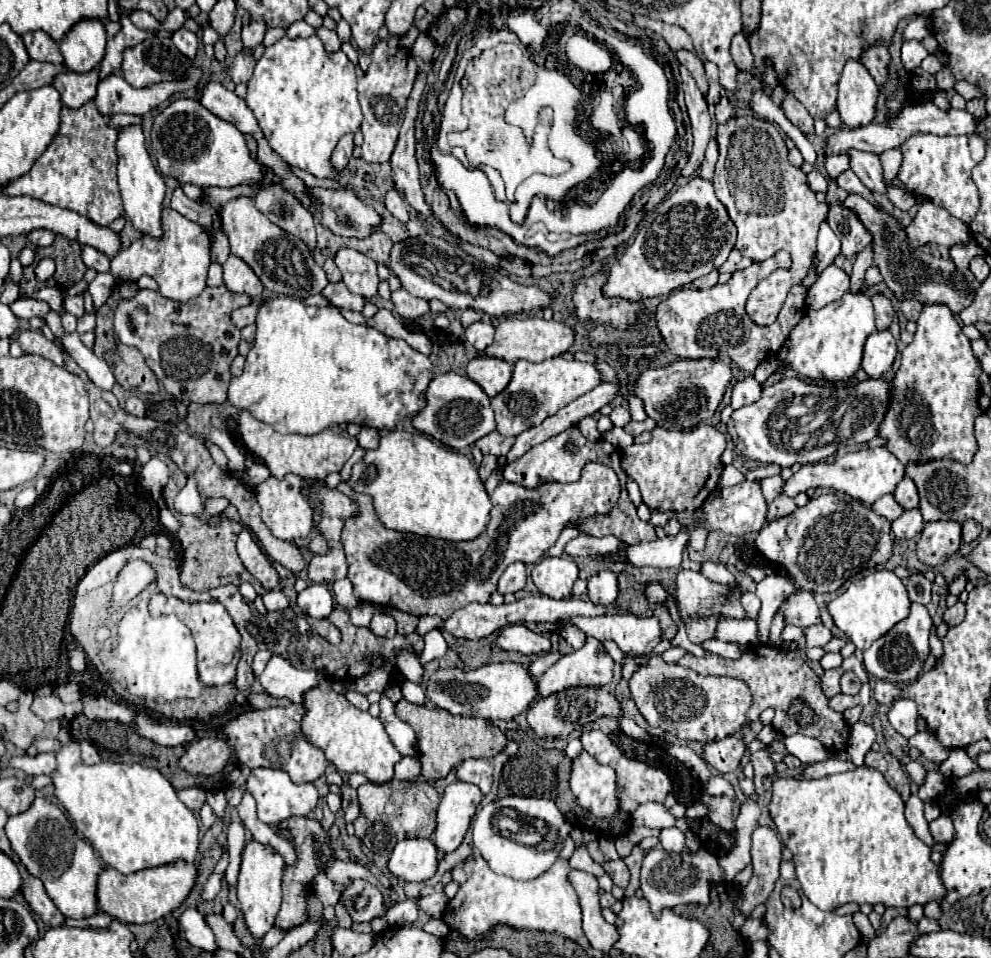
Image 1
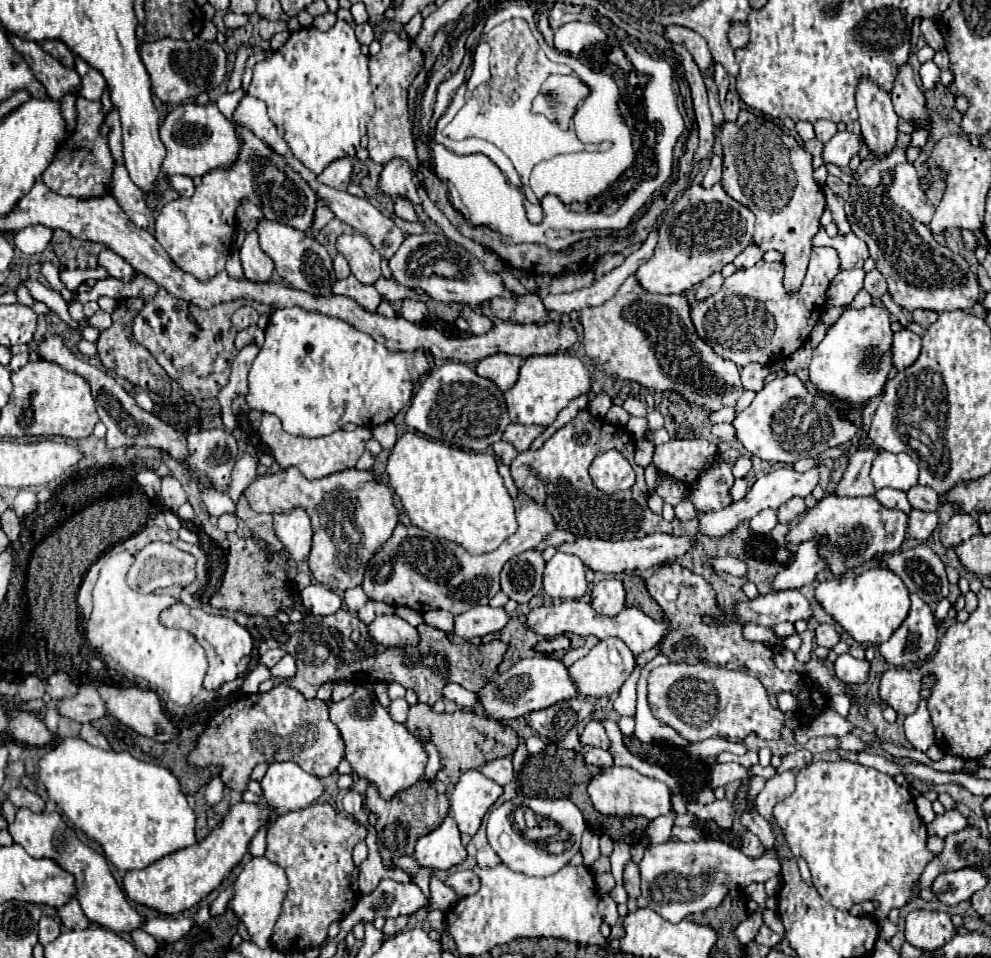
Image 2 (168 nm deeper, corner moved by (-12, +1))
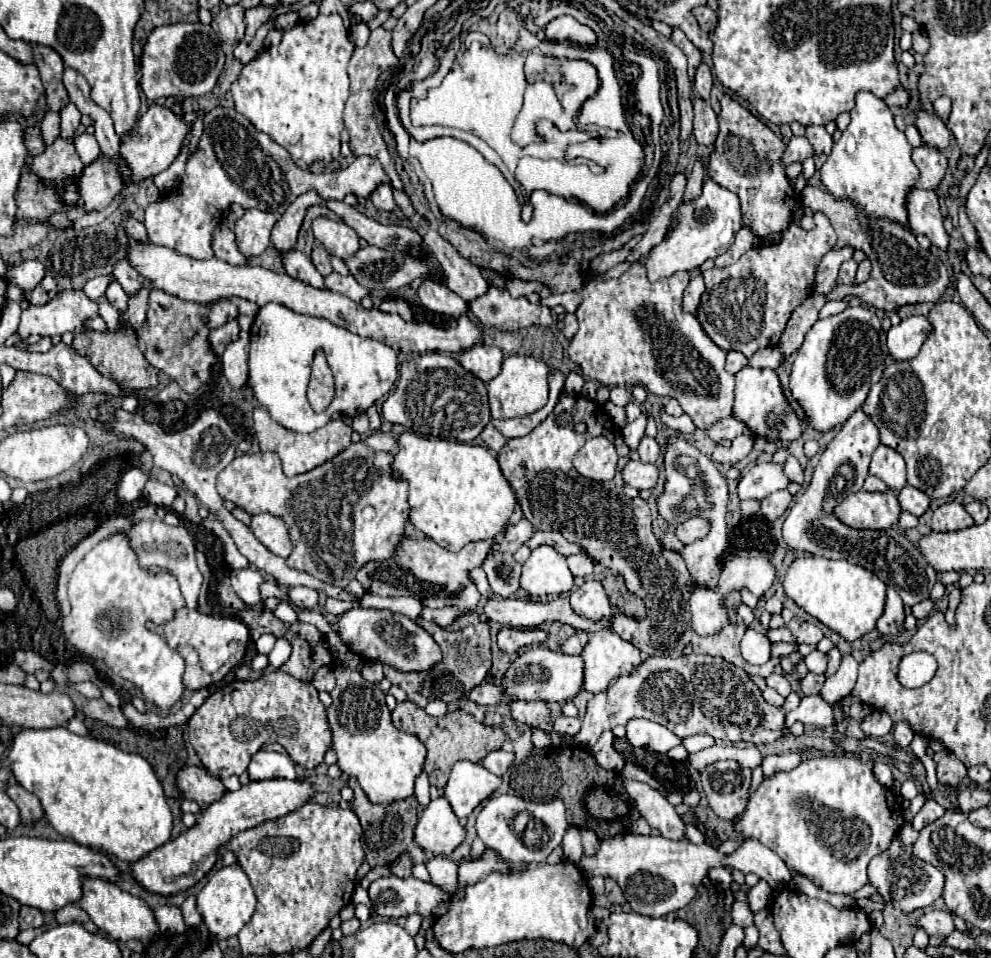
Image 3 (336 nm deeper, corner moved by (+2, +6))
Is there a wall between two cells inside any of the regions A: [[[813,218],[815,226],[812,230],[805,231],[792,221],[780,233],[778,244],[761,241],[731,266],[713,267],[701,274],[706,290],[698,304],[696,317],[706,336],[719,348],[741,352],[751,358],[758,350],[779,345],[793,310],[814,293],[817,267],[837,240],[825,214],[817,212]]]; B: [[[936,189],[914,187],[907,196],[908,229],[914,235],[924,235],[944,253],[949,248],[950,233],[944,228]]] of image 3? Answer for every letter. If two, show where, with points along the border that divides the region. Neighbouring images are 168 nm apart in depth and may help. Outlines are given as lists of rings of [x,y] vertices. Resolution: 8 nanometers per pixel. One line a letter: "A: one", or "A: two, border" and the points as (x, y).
A: one
B: one

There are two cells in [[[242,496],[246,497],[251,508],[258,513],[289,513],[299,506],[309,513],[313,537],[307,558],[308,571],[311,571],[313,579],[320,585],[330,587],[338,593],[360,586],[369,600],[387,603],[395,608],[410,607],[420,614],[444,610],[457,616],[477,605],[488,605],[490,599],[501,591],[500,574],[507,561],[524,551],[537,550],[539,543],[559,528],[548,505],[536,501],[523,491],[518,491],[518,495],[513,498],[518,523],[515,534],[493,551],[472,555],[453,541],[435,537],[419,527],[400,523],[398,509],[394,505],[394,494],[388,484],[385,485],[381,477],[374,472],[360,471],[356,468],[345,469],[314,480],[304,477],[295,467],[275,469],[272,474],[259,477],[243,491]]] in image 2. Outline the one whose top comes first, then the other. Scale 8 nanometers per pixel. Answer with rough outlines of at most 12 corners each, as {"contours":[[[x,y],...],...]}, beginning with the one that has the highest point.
{"contours":[[[275,469],[242,496],[258,513],[303,507],[308,571],[344,593],[398,525],[374,472],[309,480]],[[523,491],[515,534],[472,555],[398,522],[369,560],[369,600],[457,616],[501,591],[507,561],[559,528]]]}

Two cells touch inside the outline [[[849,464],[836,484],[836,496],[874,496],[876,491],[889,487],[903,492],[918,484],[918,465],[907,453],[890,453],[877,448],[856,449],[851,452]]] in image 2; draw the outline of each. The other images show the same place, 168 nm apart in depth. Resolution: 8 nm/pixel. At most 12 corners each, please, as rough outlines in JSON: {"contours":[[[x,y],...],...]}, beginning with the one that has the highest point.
{"contours":[[[877,448],[851,452],[836,496],[874,496]],[[880,449],[870,479],[876,491],[907,492],[918,465],[907,453]]]}

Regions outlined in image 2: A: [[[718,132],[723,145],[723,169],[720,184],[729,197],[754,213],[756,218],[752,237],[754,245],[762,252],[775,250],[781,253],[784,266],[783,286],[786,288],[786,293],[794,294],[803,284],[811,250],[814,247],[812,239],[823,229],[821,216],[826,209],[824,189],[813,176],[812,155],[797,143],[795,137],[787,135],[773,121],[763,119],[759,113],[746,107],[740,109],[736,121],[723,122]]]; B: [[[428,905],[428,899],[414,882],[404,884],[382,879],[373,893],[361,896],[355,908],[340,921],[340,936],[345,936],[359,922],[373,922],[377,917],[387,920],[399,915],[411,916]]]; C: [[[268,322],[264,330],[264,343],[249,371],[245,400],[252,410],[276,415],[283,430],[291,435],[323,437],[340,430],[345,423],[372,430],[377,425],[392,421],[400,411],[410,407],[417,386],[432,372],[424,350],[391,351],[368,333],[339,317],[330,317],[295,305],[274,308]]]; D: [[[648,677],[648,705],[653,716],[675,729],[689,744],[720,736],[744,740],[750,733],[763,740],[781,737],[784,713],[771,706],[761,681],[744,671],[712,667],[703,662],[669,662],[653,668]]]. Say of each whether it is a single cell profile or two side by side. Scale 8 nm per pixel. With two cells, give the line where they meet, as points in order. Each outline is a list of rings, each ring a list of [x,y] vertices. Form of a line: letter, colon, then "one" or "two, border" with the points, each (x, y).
A: one
B: one
C: one
D: one

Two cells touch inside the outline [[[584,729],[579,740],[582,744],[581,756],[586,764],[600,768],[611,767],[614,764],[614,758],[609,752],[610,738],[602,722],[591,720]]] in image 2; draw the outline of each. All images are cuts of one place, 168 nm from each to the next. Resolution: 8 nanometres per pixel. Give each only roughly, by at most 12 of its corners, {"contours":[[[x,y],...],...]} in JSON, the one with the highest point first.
{"contours":[[[591,720],[579,736],[582,745],[609,752],[610,738],[602,722]],[[582,745],[581,756],[586,764],[611,767],[610,752]]]}

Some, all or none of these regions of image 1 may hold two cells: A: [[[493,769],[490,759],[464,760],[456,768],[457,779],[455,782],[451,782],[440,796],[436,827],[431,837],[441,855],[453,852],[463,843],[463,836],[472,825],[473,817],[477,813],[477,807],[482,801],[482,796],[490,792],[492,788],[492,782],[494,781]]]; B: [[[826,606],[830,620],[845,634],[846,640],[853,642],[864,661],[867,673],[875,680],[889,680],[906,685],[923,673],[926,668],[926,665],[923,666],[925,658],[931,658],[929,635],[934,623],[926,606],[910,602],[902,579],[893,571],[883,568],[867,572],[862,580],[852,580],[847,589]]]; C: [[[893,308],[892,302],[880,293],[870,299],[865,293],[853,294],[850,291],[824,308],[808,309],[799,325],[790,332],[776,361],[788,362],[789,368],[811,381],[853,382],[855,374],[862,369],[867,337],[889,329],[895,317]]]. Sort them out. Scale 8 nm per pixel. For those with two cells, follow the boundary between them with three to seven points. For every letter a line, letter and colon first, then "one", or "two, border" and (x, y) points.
A: two, border (457, 779), (474, 783), (482, 795)
B: two, border (911, 603), (905, 617), (897, 621), (869, 647), (859, 652)
C: two, border (872, 299), (871, 303), (877, 331)

